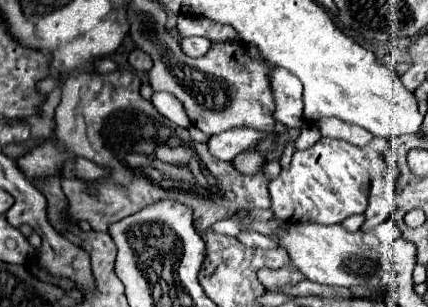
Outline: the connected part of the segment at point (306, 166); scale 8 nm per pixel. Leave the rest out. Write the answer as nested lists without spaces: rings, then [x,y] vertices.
[[[322,137],[306,151],[294,151],[290,169],[270,181],[272,211],[278,219],[340,223],[348,215],[364,213],[368,205],[368,177],[364,169],[364,151],[348,141]]]

